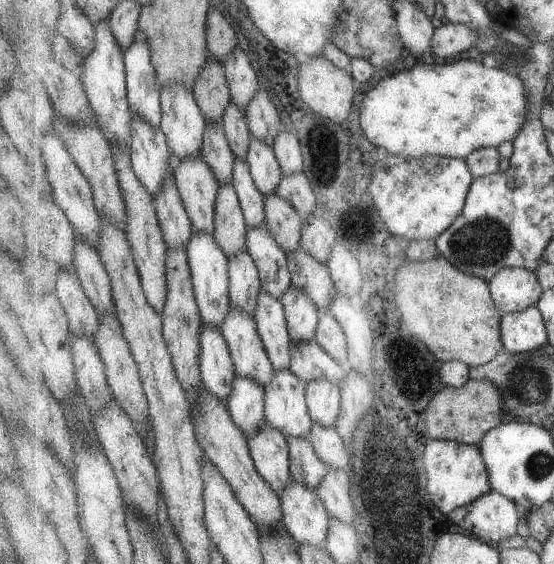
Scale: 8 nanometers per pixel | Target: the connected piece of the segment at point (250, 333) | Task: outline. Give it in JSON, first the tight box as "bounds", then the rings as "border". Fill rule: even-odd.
{"bounds":[221,303,276,392],"border":[[[232,303],[221,330],[229,344],[237,374],[256,379],[266,392],[276,370],[260,338],[254,316]]]}

